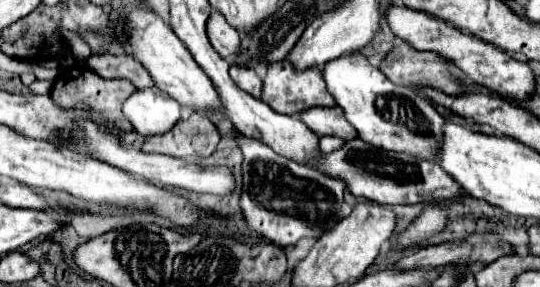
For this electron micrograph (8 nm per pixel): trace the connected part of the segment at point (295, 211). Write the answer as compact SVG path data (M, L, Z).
M215 113L217 129L223 137L233 141L243 151L243 185L241 185L241 211L247 227L279 247L295 245L299 239L317 239L337 225L337 213L343 205L345 183L325 177L315 169L295 163L277 155L259 139L241 135L227 117Z

